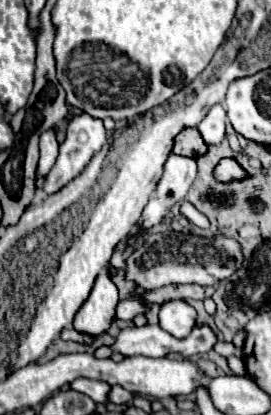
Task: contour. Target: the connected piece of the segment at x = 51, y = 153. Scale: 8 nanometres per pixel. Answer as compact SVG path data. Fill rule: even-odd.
M45 132L41 136L41 156L39 156L39 164L37 164L37 178L35 178L35 188L43 188L43 182L45 182L45 176L49 174L49 170L53 168L55 160L57 160L57 140L55 140L55 132Z

